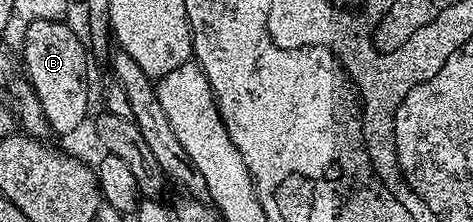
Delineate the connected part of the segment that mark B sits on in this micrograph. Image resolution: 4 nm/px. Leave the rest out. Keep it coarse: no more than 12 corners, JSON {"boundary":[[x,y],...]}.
{"boundary":[[64,20],[26,26],[22,68],[49,129],[88,116],[89,49]]}

